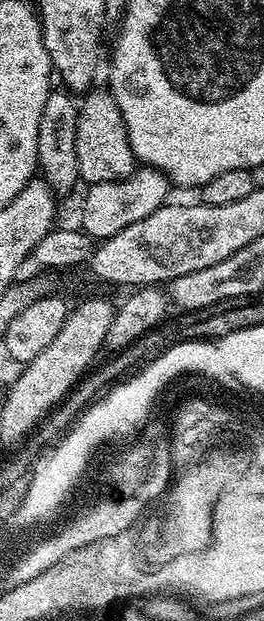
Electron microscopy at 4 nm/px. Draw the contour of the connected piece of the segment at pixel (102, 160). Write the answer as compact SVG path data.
M91 89L81 96L76 121L76 165L79 180L86 185L120 181L136 170L136 160L128 141L124 117L109 89L98 90Z

